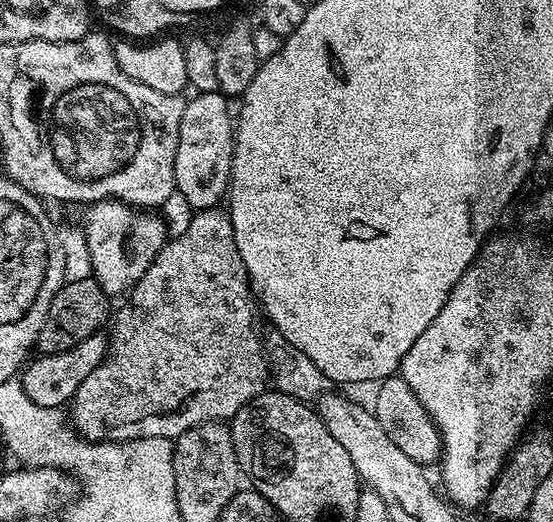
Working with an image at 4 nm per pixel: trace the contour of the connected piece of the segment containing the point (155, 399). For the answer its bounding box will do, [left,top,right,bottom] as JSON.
[71,205,270,443]

